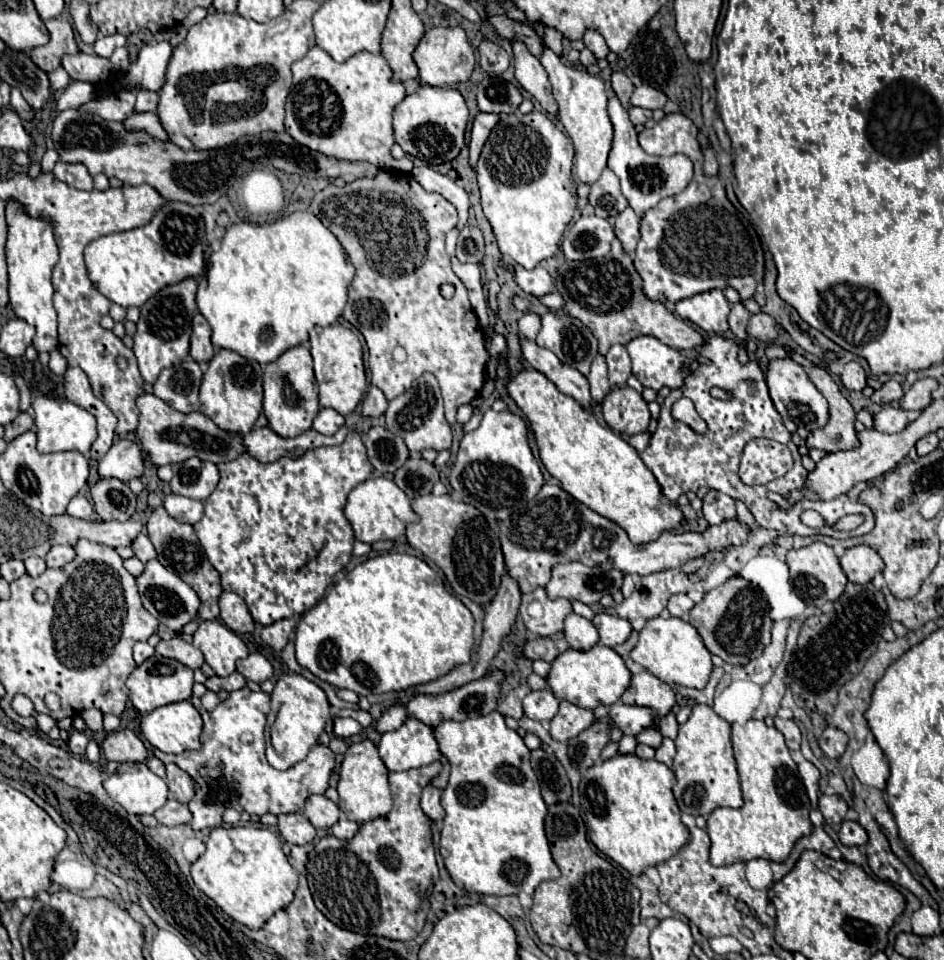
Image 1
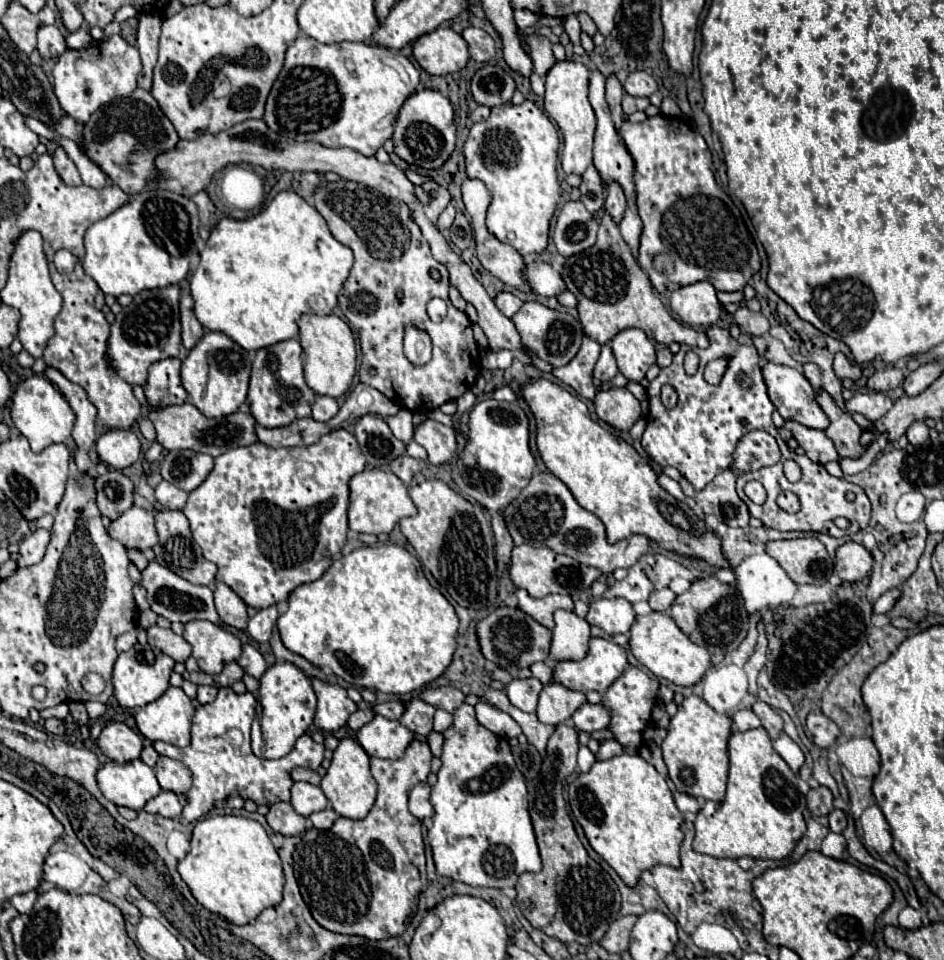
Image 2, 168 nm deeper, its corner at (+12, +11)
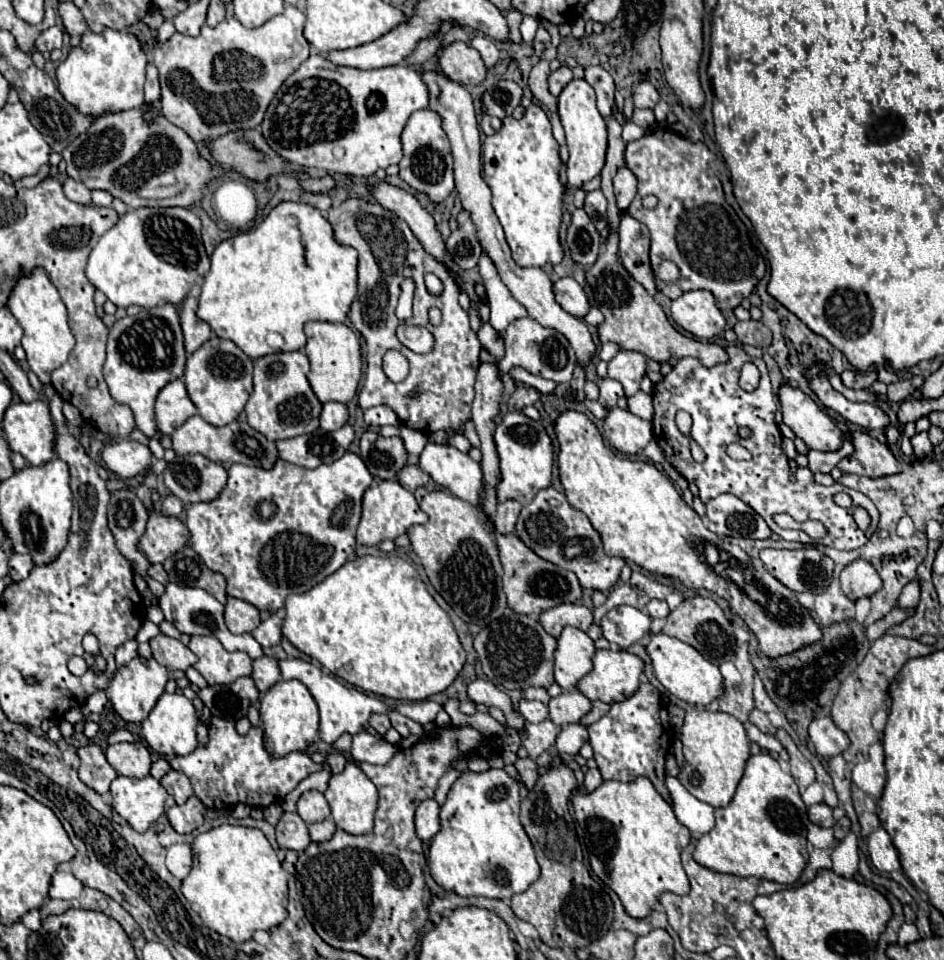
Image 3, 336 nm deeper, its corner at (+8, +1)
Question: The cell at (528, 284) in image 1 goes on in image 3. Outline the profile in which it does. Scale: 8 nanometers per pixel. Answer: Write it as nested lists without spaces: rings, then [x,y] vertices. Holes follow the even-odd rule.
[[[561,278],[553,284],[555,290],[555,298],[559,302],[559,306],[575,316],[575,318],[583,318],[589,312],[589,300],[585,296],[585,290],[573,280],[573,278]]]

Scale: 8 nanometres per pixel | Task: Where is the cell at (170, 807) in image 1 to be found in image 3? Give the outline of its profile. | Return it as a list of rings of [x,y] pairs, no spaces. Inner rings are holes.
[[[191,796],[183,806],[175,804],[167,810],[167,818],[169,818],[171,826],[181,834],[187,834],[187,832],[193,832],[195,828],[199,828],[205,820],[205,814],[207,814],[207,808],[203,806],[203,802],[197,796]]]

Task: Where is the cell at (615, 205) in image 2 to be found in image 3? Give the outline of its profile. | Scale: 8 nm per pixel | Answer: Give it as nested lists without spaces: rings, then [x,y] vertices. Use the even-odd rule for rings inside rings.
[[[623,164],[615,178],[613,178],[613,186],[615,186],[615,198],[617,198],[617,208],[623,212],[627,210],[627,206],[631,204],[631,200],[637,194],[637,176],[627,168],[627,164]]]

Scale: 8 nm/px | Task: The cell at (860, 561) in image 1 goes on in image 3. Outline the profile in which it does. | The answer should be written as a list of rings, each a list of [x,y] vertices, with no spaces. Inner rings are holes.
[[[855,560],[841,572],[841,590],[849,600],[873,596],[883,586],[879,574],[867,560]]]

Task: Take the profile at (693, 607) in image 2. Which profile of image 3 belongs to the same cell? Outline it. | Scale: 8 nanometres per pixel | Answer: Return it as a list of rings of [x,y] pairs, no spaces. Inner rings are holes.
[[[701,596],[685,598],[675,610],[669,612],[661,632],[667,634],[667,636],[673,636],[673,638],[679,638],[681,642],[687,642],[687,644],[695,646],[695,650],[705,660],[709,660],[717,666],[733,658],[733,650],[735,650],[733,628],[729,624],[729,620],[725,618],[725,614],[721,612],[721,608],[711,598],[701,598]]]

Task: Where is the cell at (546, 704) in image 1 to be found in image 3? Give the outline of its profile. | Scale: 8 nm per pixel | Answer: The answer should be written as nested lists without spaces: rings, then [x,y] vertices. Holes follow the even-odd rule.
[[[521,700],[519,712],[527,722],[543,722],[549,716],[549,708],[537,700]]]

